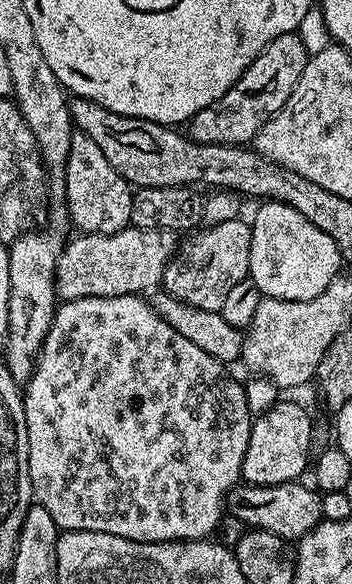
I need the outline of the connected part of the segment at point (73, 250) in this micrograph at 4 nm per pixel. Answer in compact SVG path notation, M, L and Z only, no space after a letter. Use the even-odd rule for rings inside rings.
M127 227L114 234L85 233L74 237L65 244L56 264L56 295L61 302L83 297L144 295L159 290L168 260L178 249L177 234L171 229Z

